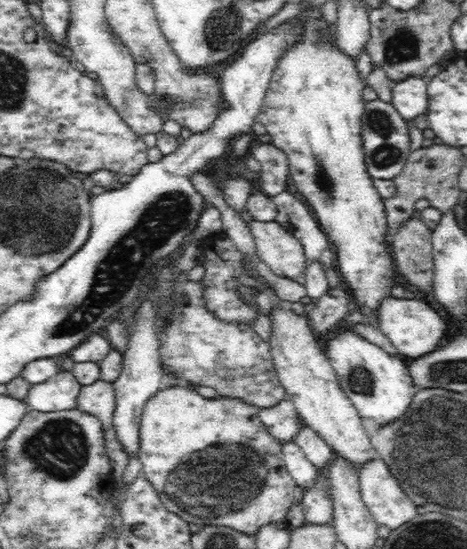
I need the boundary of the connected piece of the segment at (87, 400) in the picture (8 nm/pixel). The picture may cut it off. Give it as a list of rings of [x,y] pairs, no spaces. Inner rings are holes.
[[[100,379],[92,385],[82,386],[76,403],[78,409],[98,417],[103,431],[113,427],[116,400],[114,386],[109,381]]]

